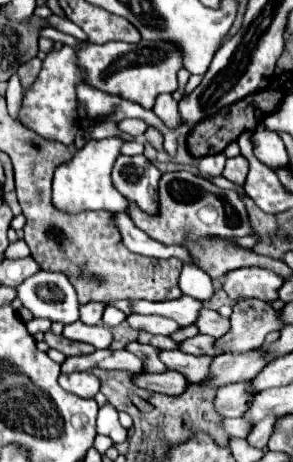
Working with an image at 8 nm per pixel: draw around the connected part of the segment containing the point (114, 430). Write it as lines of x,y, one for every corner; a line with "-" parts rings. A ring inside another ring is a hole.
106,404
100,408
98,412
98,422
96,422
96,430
98,434
110,436
114,444
120,444
126,440
128,430
118,422
118,412
114,410
112,404

